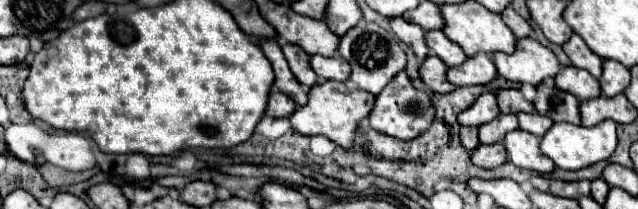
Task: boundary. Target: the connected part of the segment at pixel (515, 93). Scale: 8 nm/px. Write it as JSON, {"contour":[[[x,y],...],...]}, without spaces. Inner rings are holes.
{"contour":[[[501,88],[495,92],[497,96],[497,104],[499,104],[499,110],[503,114],[509,114],[509,112],[519,112],[519,110],[525,110],[525,112],[533,112],[533,104],[529,100],[523,98],[521,90],[515,90],[515,88]]]}

